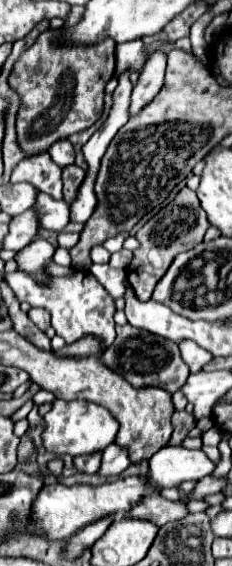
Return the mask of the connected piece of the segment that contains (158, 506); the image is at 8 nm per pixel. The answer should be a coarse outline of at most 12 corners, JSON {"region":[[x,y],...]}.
{"region":[[158,494],[144,496],[126,518],[164,526],[186,516],[186,506]]}

